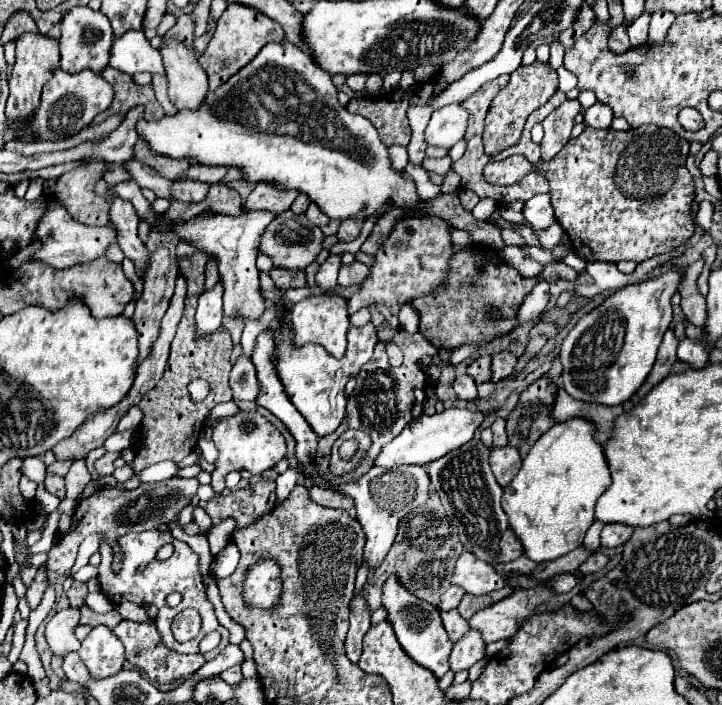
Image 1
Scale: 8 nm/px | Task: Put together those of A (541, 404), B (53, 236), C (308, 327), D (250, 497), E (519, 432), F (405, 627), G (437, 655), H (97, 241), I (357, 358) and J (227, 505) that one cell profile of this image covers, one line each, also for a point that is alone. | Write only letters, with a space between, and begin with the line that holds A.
A E
B H
C
D J
F G
I

